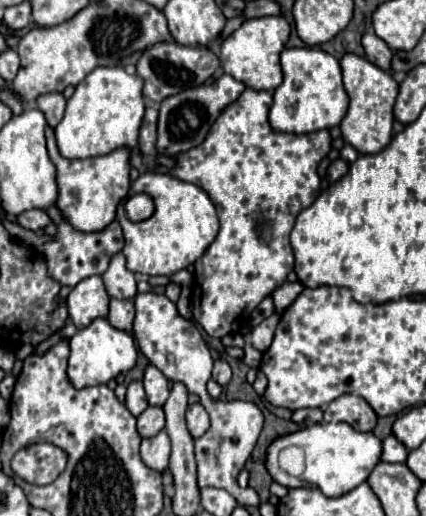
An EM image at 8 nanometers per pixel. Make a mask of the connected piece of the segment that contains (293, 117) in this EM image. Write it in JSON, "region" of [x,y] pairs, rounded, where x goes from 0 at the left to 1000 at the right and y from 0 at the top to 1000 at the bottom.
{"region":[[[728,91],[667,95],[657,114],[662,114],[667,157],[643,176],[643,203],[634,211],[634,242],[643,246],[643,254],[662,254],[662,258],[732,258],[732,254],[775,250],[784,242],[798,242],[798,234],[808,231],[808,223],[817,215],[817,184],[812,184],[812,172],[803,165],[798,118],[789,110],[779,110],[775,103],[756,99],[756,95],[728,95]]]}

